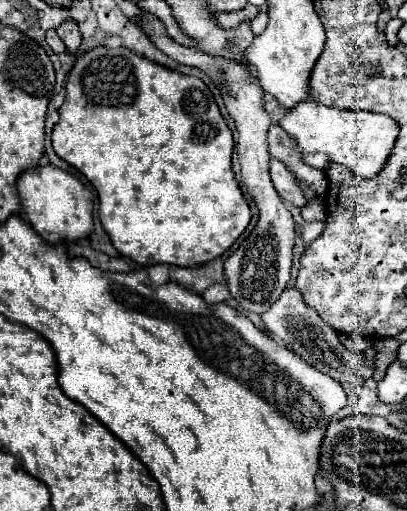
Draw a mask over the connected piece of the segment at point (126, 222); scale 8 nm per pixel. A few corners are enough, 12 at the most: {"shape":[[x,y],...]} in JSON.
{"shape":[[76,58],[52,148],[144,268],[250,224],[200,78]]}

